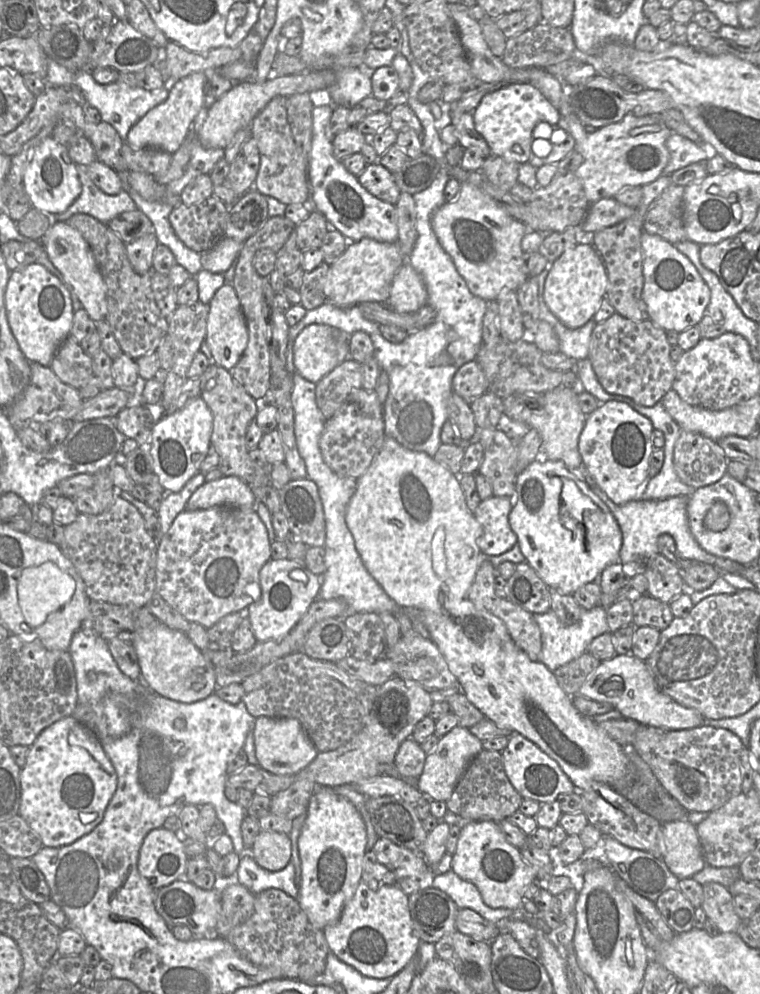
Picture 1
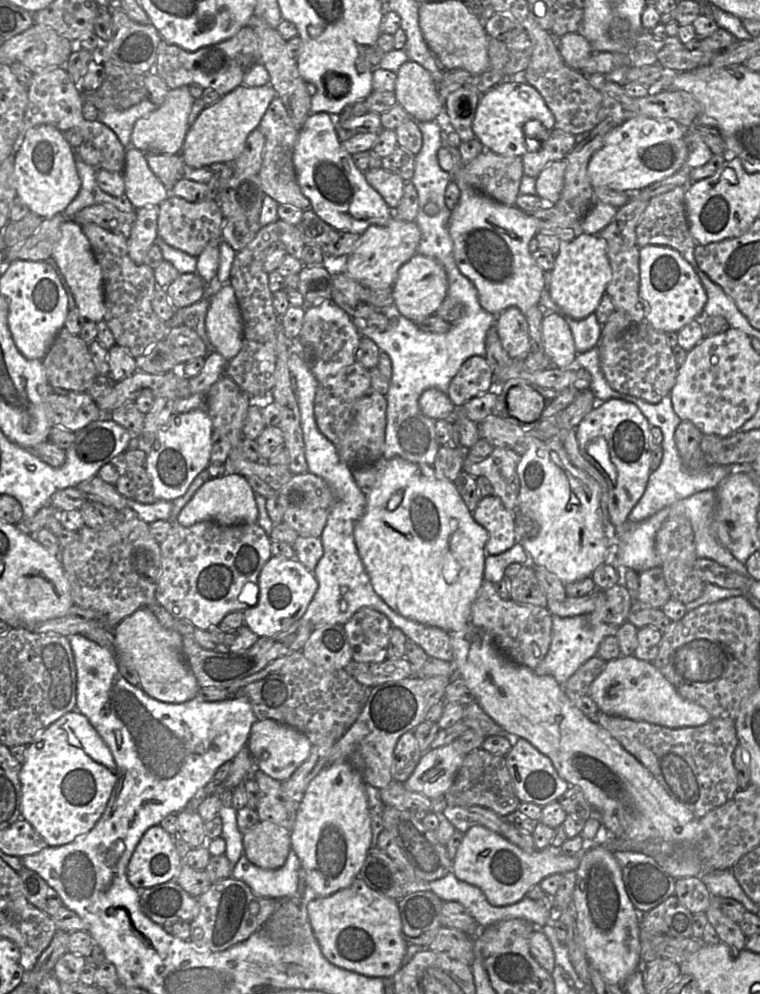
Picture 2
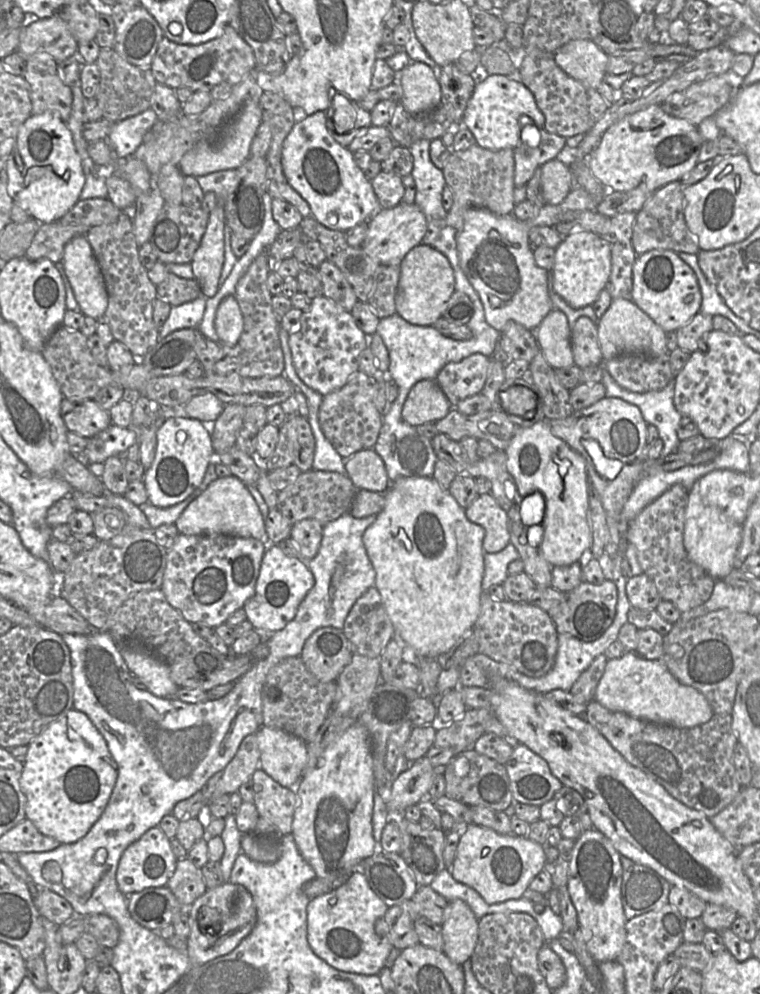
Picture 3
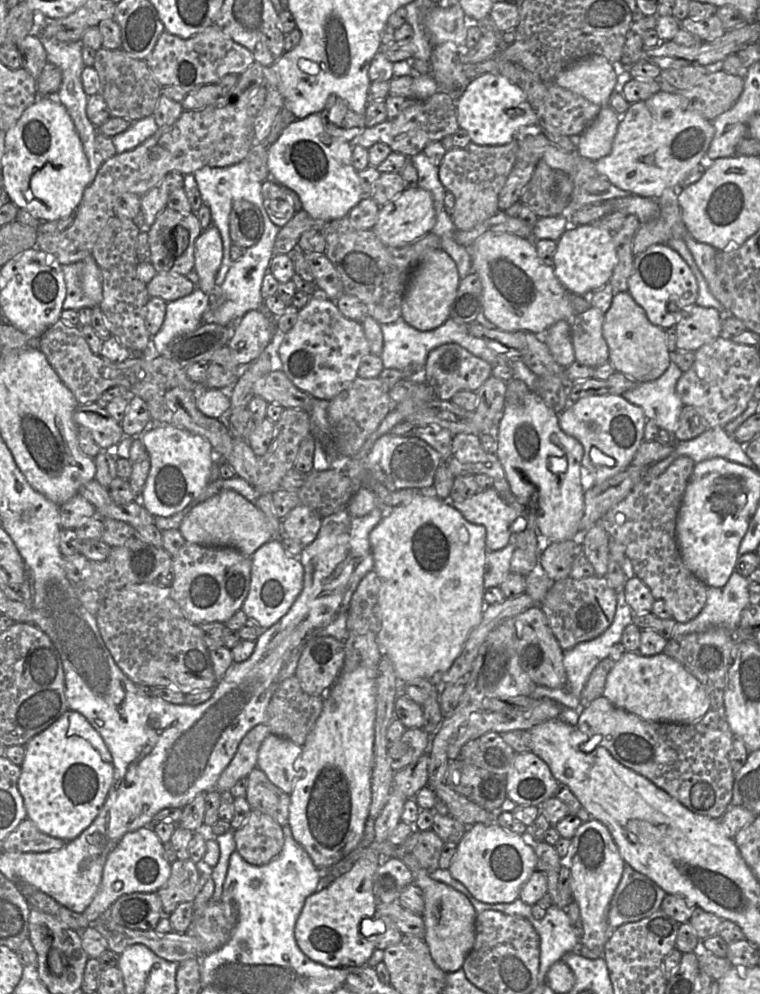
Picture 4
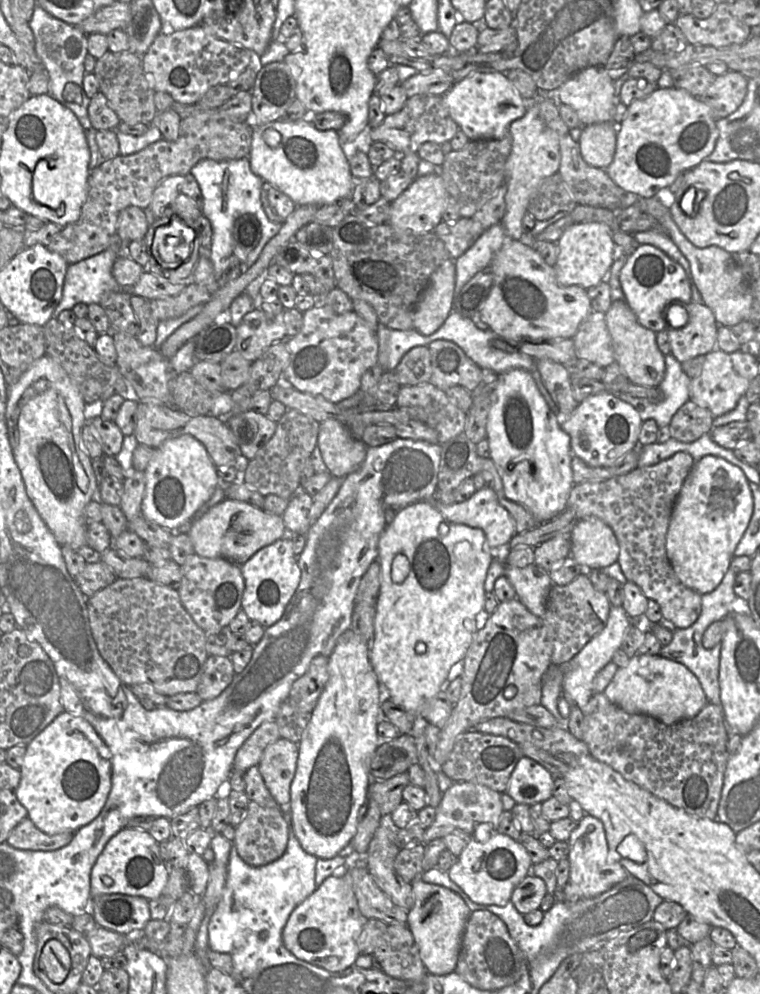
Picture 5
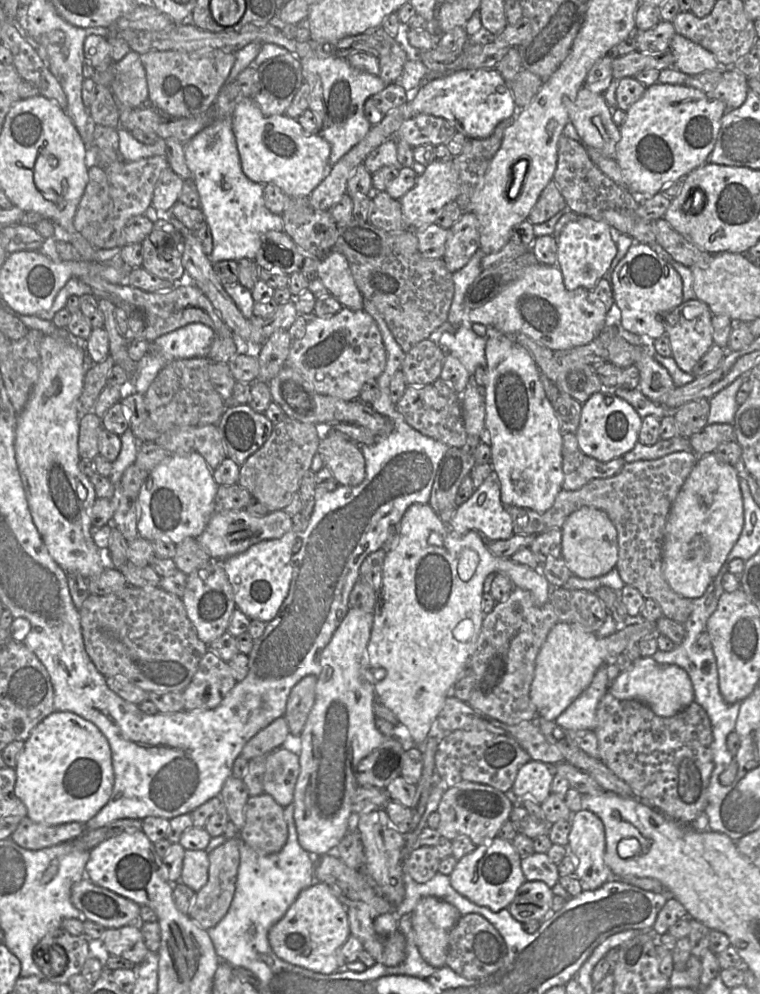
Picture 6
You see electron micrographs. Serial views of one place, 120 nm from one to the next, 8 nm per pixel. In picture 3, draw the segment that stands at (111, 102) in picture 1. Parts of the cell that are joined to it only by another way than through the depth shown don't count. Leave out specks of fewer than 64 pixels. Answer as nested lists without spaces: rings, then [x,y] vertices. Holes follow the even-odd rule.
[[[150,107],[140,114],[115,122],[106,139],[115,156],[118,158],[131,156],[157,121],[157,115]]]

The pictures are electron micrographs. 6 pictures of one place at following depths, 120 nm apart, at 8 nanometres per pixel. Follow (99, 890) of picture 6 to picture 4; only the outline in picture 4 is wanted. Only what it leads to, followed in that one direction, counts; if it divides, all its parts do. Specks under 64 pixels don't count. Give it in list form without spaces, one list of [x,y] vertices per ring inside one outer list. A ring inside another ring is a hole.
[[[134,892],[119,897],[108,909],[119,925],[134,930],[154,930],[162,918],[162,902],[157,892]]]

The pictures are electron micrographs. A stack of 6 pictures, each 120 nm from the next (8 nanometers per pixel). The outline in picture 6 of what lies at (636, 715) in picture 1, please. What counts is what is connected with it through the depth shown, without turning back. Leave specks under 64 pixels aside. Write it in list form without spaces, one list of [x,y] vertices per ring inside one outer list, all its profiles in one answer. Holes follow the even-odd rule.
[[[641,657],[629,669],[620,672],[608,692],[620,700],[638,700],[648,705],[658,716],[671,717],[694,701],[694,690],[687,672],[674,664],[661,664],[652,657]]]

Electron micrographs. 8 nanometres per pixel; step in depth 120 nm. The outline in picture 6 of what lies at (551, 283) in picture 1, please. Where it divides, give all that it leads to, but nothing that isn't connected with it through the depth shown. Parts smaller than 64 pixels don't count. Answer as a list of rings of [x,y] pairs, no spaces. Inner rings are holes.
[[[578,215],[575,220],[565,225],[556,240],[557,267],[562,272],[564,286],[567,290],[579,287],[590,290],[604,277],[617,254],[614,233],[606,222],[584,215]]]

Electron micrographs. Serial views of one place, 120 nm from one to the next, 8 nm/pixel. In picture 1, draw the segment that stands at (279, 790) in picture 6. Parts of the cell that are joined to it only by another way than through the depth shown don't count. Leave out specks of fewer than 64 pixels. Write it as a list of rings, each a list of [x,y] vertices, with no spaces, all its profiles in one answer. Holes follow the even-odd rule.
[[[261,716],[253,722],[255,755],[260,767],[276,775],[294,775],[307,767],[318,755],[302,724],[295,718]]]

